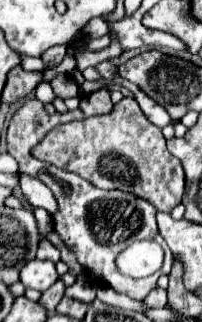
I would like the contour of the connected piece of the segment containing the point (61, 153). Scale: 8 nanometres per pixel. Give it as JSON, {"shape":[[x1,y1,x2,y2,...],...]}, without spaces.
{"shape":[[122,98,110,114,60,124,34,148,40,160,74,172,102,190,122,190,148,200,158,212,170,212,184,196,184,170,166,148,162,130,148,122,136,98]]}

